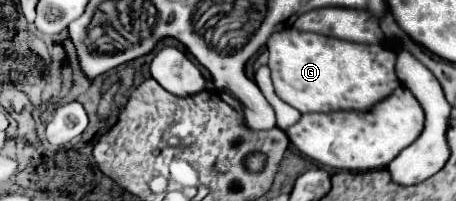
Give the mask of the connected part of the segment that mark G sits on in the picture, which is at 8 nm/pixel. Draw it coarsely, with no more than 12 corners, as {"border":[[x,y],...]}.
{"border":[[282,28],[276,94],[300,112],[370,110],[396,50]]}

